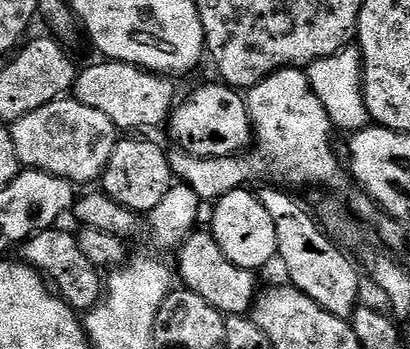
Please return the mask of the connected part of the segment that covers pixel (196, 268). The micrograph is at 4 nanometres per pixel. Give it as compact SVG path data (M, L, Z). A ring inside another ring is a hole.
M201 230L193 231L191 236L187 236L183 242L183 244L179 245L178 253L180 252L180 257L177 258L175 267L178 269L178 280L180 280L185 289L189 292L193 292L194 294L198 294L198 298L206 298L206 302L210 302L210 306L214 306L216 309L220 311L225 317L230 316L243 316L245 314L251 313L252 305L256 303L256 297L258 295L258 287L256 288L256 276L257 273L250 268L243 268L242 266L234 266L234 262L230 262L230 258L226 258L226 254L222 254L222 246L218 246L218 242L213 238L211 231L204 230L204 232L200 232Z

